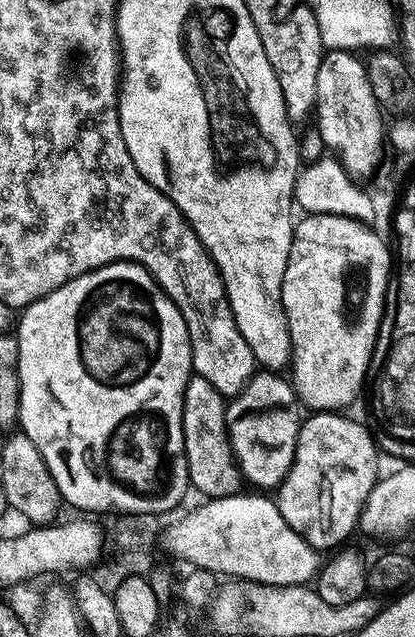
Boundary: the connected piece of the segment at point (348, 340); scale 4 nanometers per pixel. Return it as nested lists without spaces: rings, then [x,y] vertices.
[[[306,213],[303,220],[301,222],[298,221],[296,225],[293,227],[293,243],[291,244],[291,256],[287,260],[287,272],[283,272],[283,292],[281,293],[281,299],[283,300],[283,308],[285,309],[285,315],[287,316],[287,328],[289,329],[289,335],[291,336],[291,352],[293,353],[291,359],[291,371],[293,370],[293,374],[291,373],[291,385],[294,392],[297,393],[297,401],[300,403],[302,407],[306,411],[309,412],[341,412],[346,408],[344,406],[349,406],[353,401],[357,398],[357,393],[360,392],[361,389],[365,386],[365,377],[369,374],[369,361],[373,358],[373,349],[377,346],[377,333],[381,330],[381,317],[385,314],[385,293],[390,293],[391,290],[391,282],[389,286],[389,258],[391,262],[391,250],[385,247],[385,242],[380,238],[379,235],[376,234],[375,231],[371,230],[366,223],[358,222],[355,219],[344,218],[342,215],[325,215],[325,214],[308,214]]]

